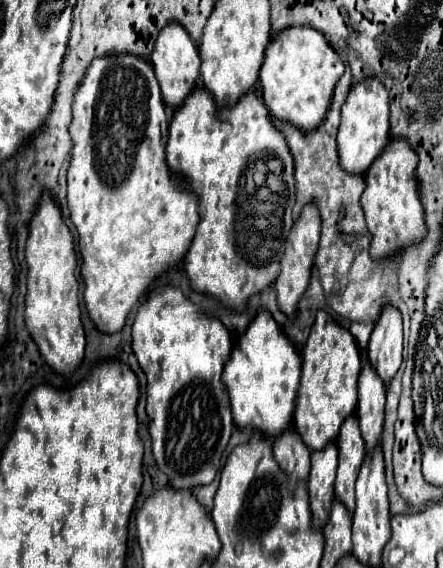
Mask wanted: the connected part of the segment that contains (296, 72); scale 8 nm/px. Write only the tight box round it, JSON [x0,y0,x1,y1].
[259,26,343,132]

